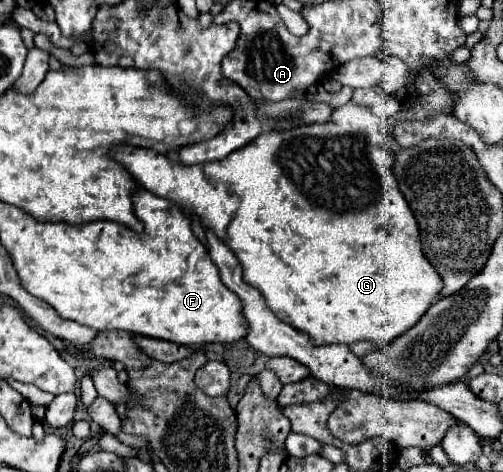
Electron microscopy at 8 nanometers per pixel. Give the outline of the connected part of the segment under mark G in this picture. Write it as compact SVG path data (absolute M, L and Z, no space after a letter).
M353 102L335 108L333 118L323 124L301 124L285 130L271 130L259 134L251 146L245 146L243 150L235 150L235 154L223 158L223 162L203 162L203 166L183 166L181 162L169 160L165 154L159 154L155 150L139 148L139 146L123 146L117 144L111 148L111 158L125 166L129 174L137 180L139 186L145 190L167 198L181 206L185 212L197 216L203 224L205 230L211 230L213 234L219 234L223 242L233 250L233 254L239 258L243 266L243 280L257 288L265 302L267 308L285 324L307 332L315 344L347 344L347 342L357 342L357 340L375 340L375 342L391 342L403 332L407 332L425 312L427 308L435 302L439 288L443 286L439 274L433 270L433 266L427 262L427 258L421 252L421 242L419 242L419 228L413 218L412 210L409 210L403 194L399 192L399 186L395 182L393 166L395 166L395 154L385 146L385 134L383 134L383 120L379 120L375 114L371 114L367 108L357 106Z

